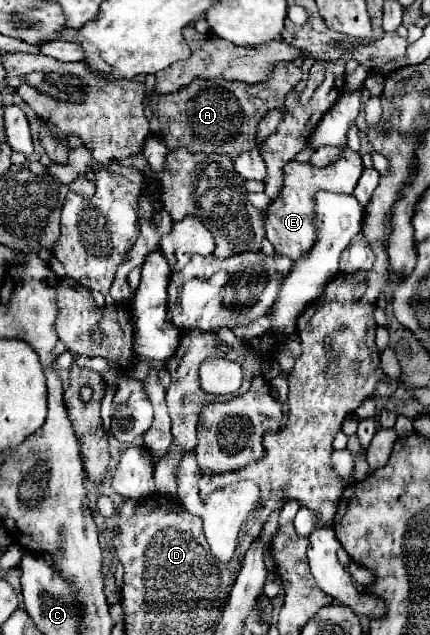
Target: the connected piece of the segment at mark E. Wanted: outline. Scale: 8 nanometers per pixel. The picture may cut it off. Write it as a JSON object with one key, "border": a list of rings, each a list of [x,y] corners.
{"border":[[[344,149],[342,157],[326,165],[322,169],[314,169],[310,161],[298,163],[290,161],[284,167],[284,189],[278,199],[270,203],[266,213],[266,239],[274,245],[278,255],[290,257],[292,261],[298,261],[310,253],[310,245],[314,245],[314,237],[318,237],[314,229],[314,193],[318,191],[334,191],[334,193],[352,194],[354,187],[358,185],[358,179],[362,175],[362,155],[352,149]]]}

